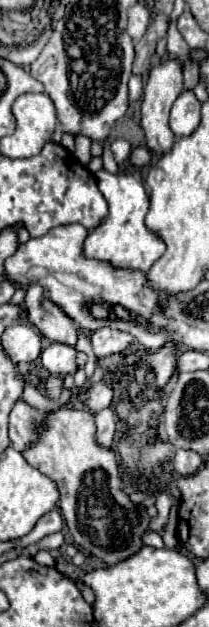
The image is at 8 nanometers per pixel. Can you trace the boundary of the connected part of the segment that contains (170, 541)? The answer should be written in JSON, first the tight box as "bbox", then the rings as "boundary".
{"bbox":[161,506,177,548],"boundary":[[[171,506],[167,526],[163,526],[163,530],[161,530],[161,538],[163,538],[167,548],[177,546],[177,506]]]}

